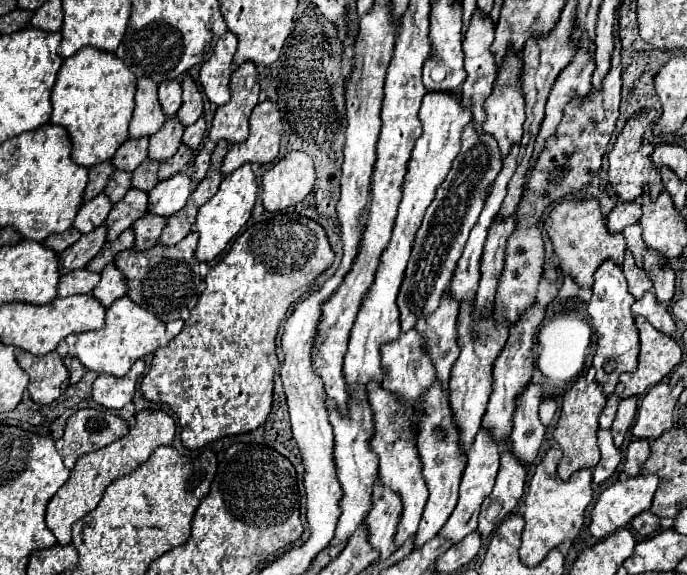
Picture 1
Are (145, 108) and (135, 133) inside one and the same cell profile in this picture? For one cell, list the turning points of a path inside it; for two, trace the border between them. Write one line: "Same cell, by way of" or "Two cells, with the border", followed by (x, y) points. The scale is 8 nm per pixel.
Same cell, by way of (139, 121)

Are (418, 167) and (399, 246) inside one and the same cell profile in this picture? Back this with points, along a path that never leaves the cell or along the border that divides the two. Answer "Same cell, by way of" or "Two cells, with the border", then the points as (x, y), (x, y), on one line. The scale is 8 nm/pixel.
Same cell, by way of (407, 207)

